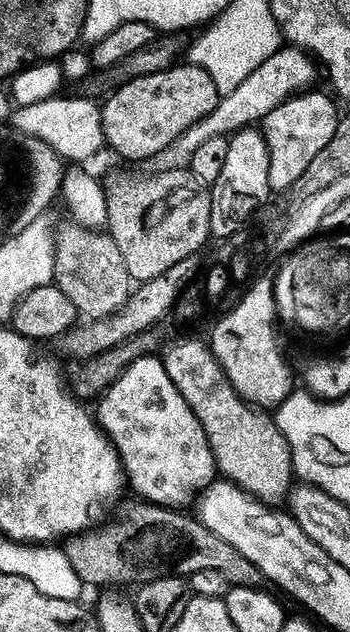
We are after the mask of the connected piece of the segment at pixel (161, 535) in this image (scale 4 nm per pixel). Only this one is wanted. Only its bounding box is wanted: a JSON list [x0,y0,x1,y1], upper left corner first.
[66,508,266,587]

